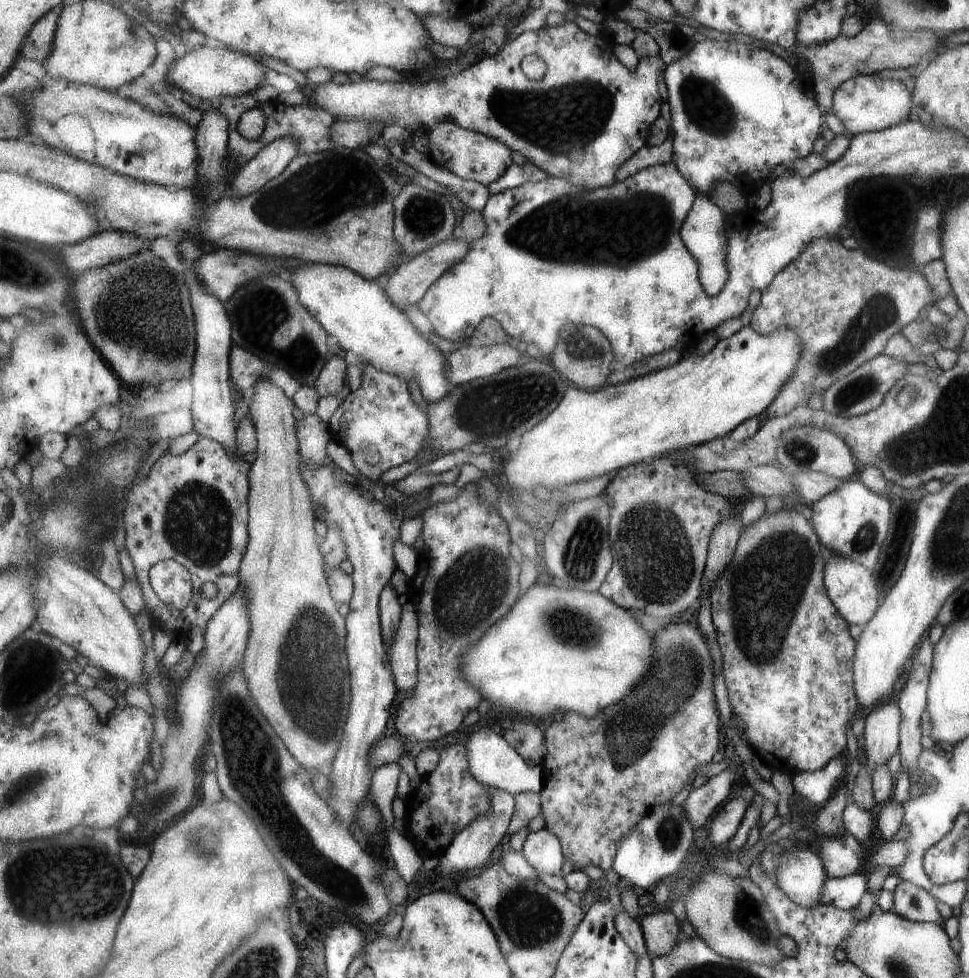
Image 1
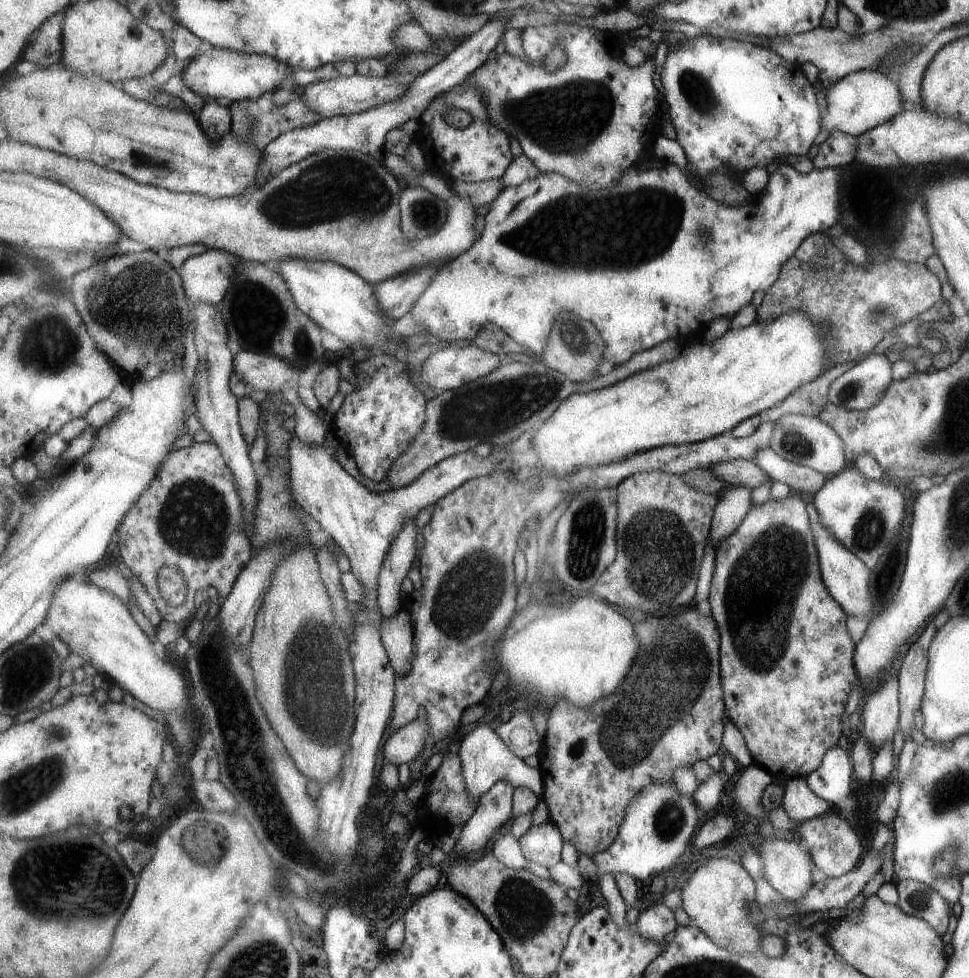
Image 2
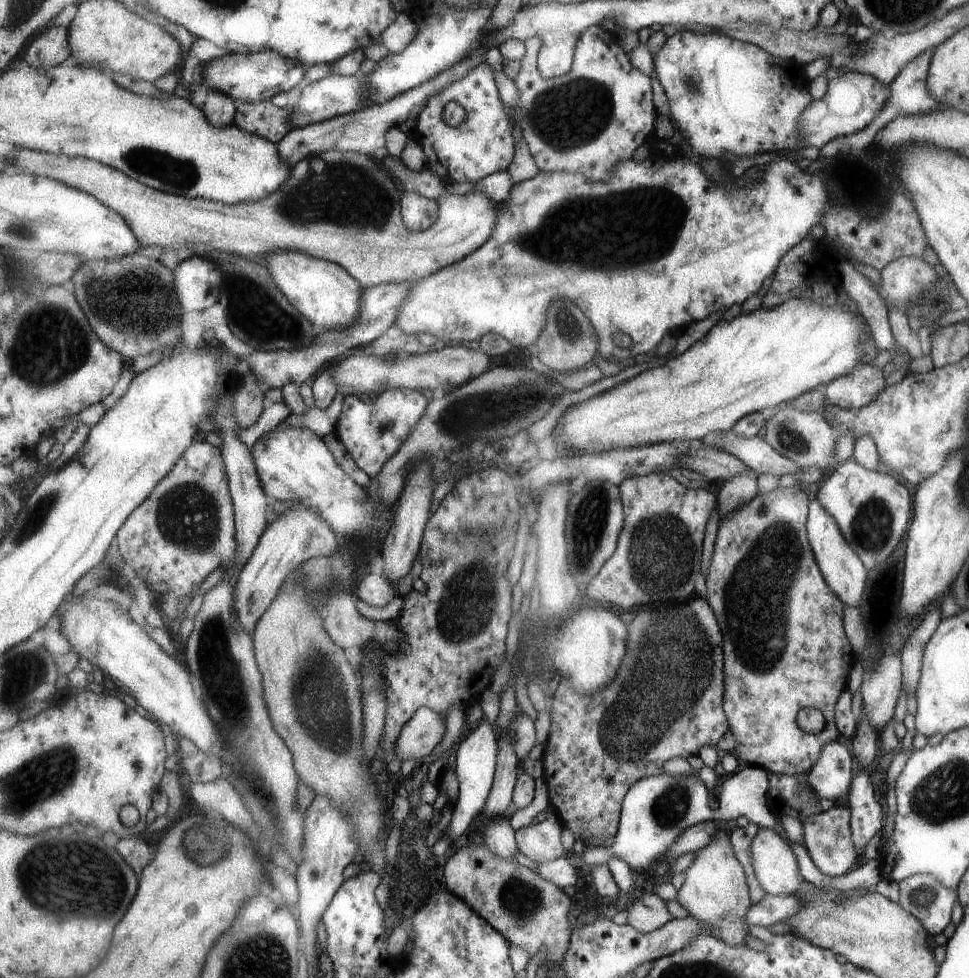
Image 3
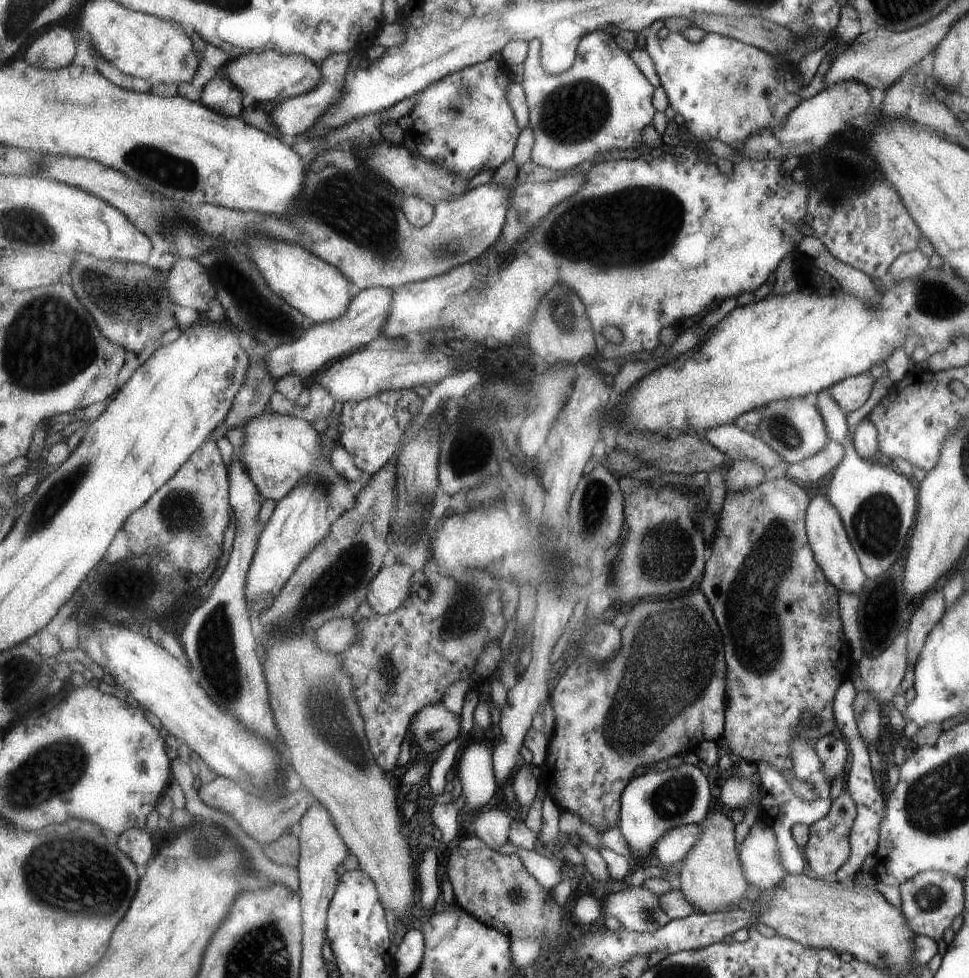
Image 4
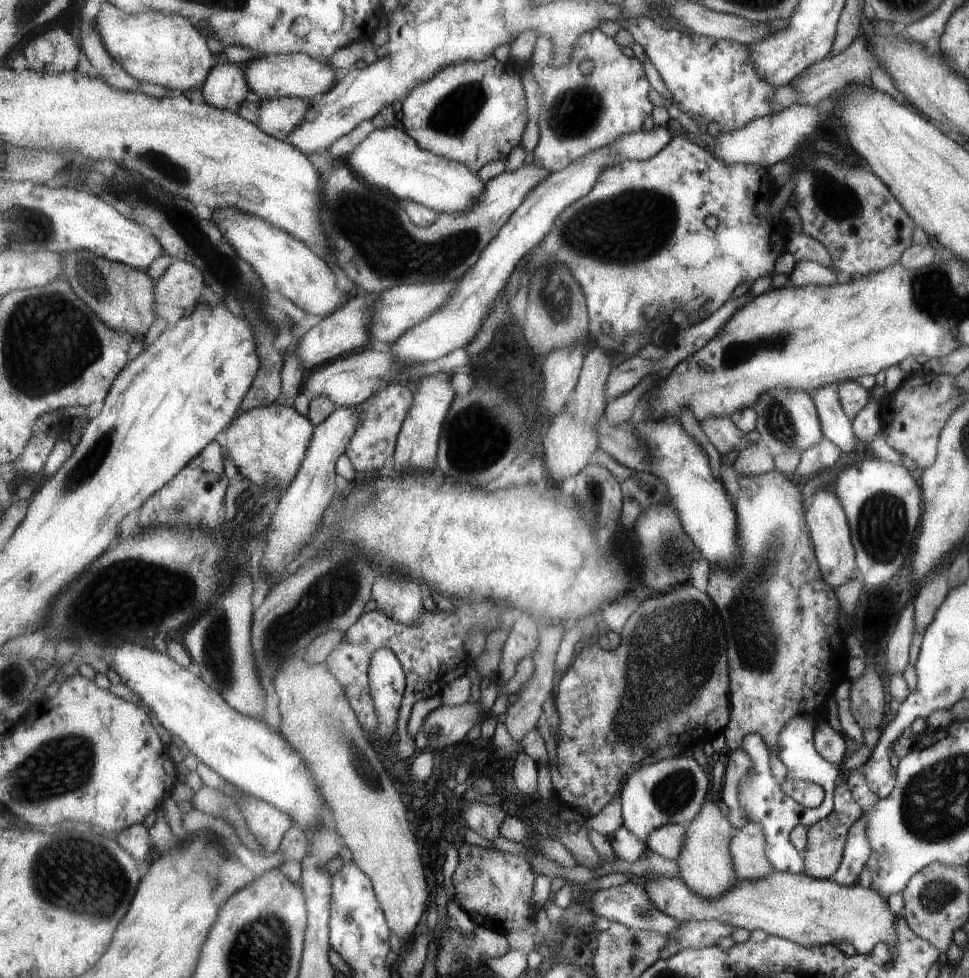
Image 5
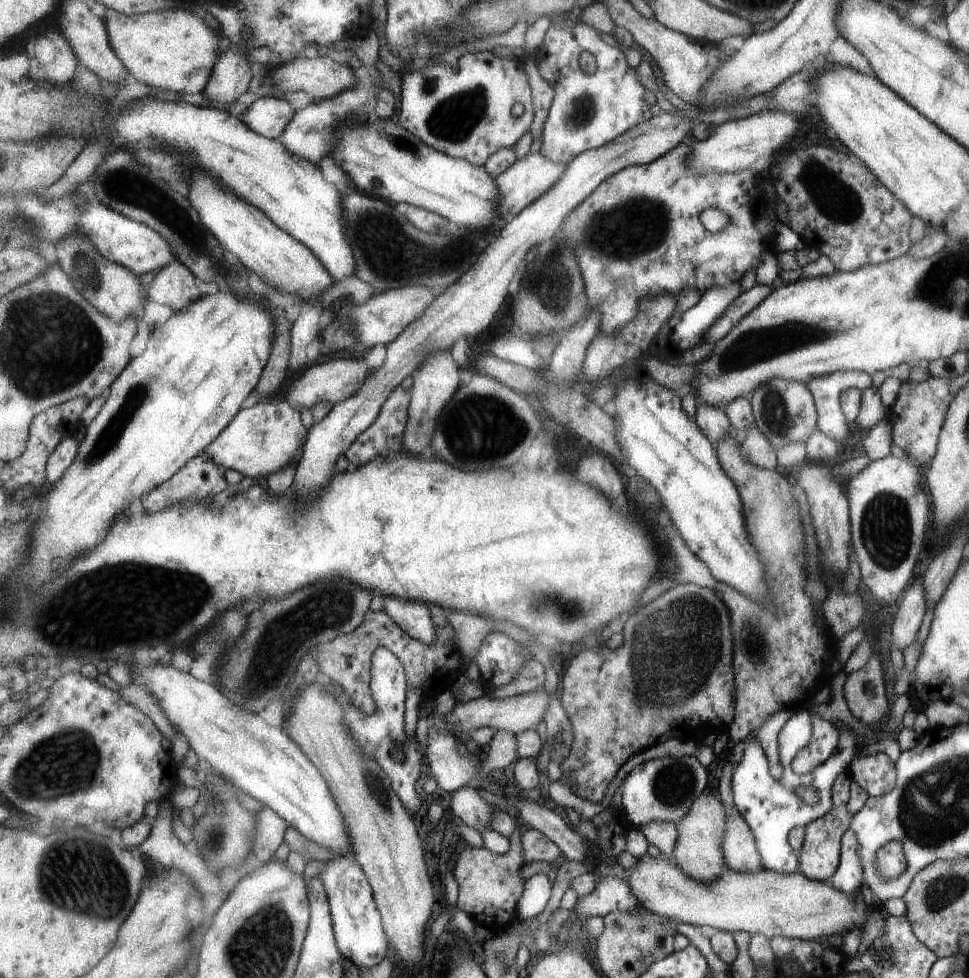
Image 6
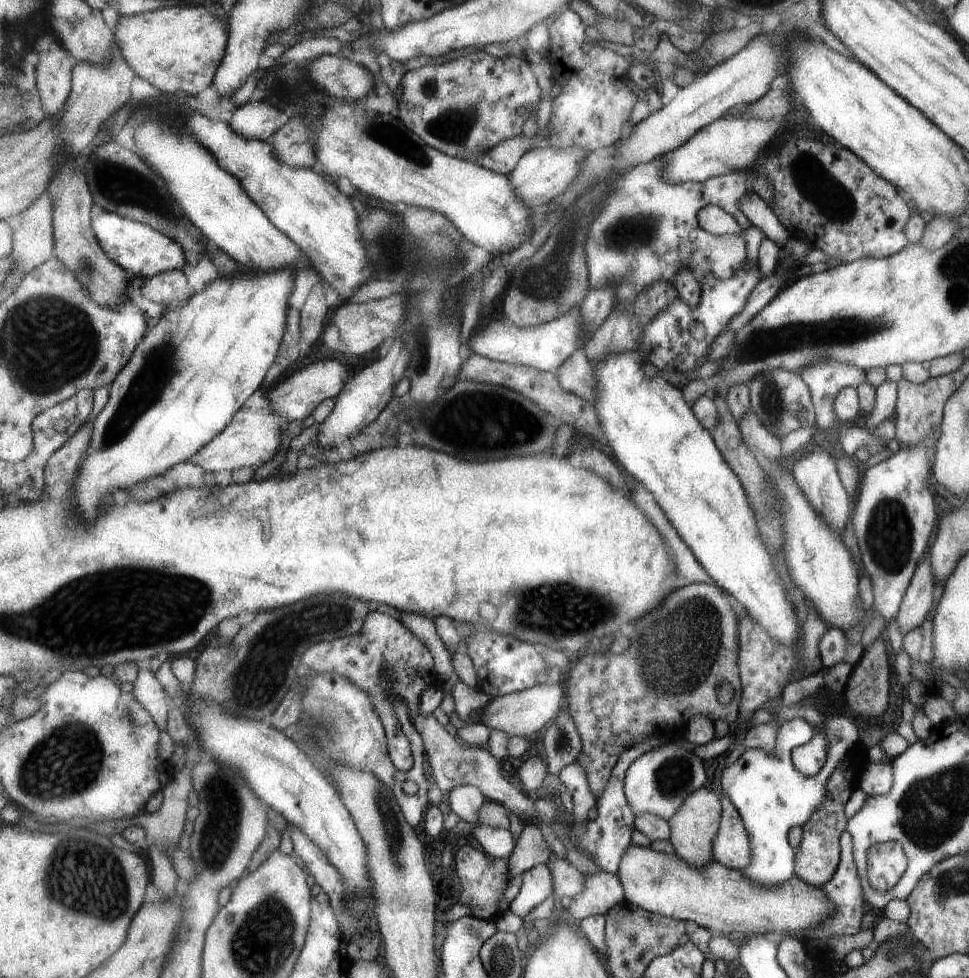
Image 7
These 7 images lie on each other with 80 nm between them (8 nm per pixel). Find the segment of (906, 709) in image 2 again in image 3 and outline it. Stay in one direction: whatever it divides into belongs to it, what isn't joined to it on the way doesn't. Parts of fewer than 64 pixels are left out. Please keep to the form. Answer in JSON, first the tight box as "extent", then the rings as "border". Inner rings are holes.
{"extent":[901,603,943,695],"border":[[[939,603],[937,606],[929,608],[925,612],[925,616],[921,618],[921,622],[917,622],[917,626],[909,631],[907,639],[901,648],[901,689],[907,695],[915,693],[915,686],[919,682],[921,660],[925,644],[931,637],[931,634],[933,634],[933,630],[937,628],[937,624],[943,618],[939,610],[941,610]]]}

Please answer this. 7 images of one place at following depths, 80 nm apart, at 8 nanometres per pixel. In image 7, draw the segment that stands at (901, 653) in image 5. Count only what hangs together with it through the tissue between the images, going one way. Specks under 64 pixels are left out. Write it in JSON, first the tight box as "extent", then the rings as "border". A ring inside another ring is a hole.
{"extent":[895,556,934,636],"border":[[[926,556],[913,573],[912,581],[905,589],[904,597],[896,612],[895,618],[903,636],[923,622],[925,614],[929,612],[929,606],[931,606],[934,585],[929,557]]]}

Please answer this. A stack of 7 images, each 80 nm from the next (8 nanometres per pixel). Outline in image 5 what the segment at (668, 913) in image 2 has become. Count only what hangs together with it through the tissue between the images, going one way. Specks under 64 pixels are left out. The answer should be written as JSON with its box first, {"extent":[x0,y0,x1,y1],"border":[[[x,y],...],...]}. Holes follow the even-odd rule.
{"extent":[589,881,681,935],"border":[[[631,881],[618,887],[609,887],[595,891],[593,896],[591,896],[589,910],[593,912],[595,917],[603,916],[613,921],[619,921],[636,931],[655,931],[656,933],[670,935],[681,924],[676,918],[665,914],[665,912],[656,907],[645,886],[633,884]]]}

